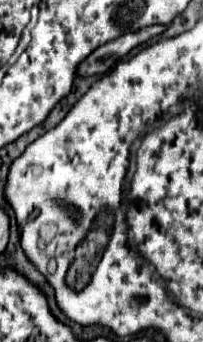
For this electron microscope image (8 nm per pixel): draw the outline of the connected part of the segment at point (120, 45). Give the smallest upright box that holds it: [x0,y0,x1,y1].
[78,26,168,76]

